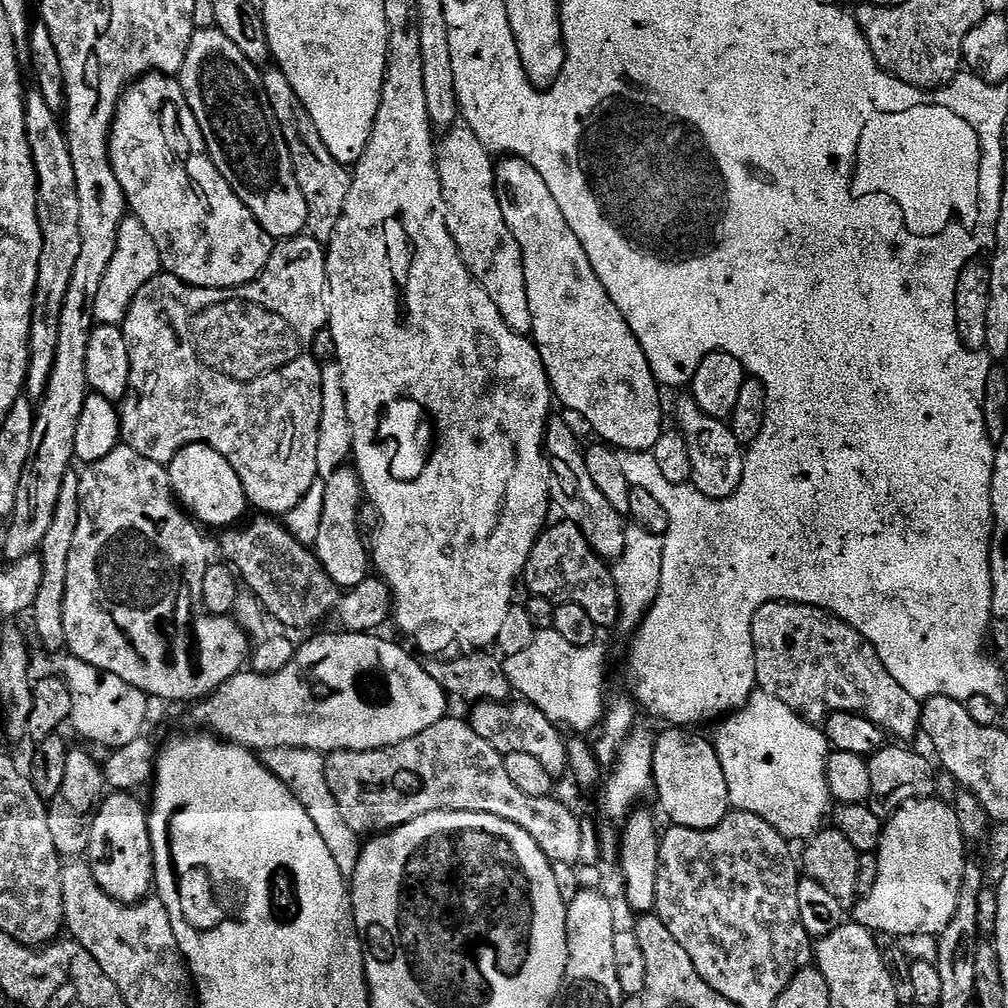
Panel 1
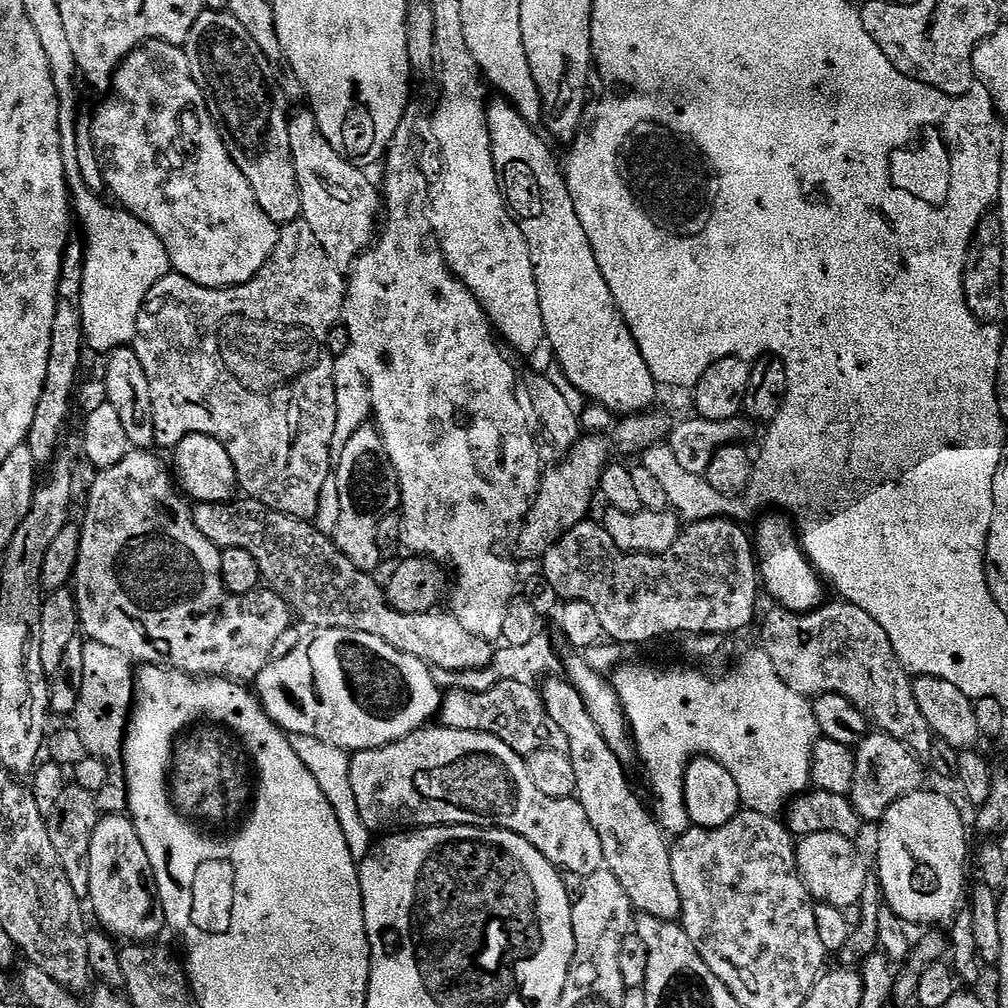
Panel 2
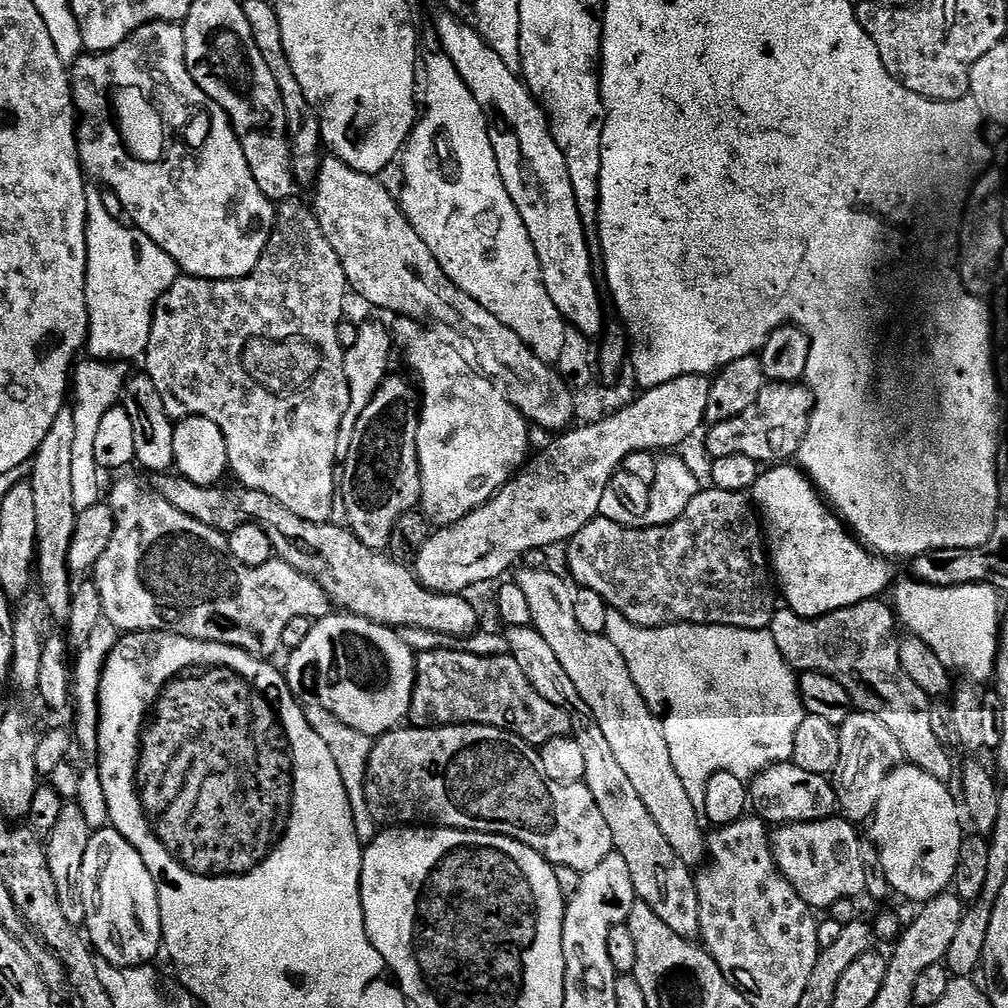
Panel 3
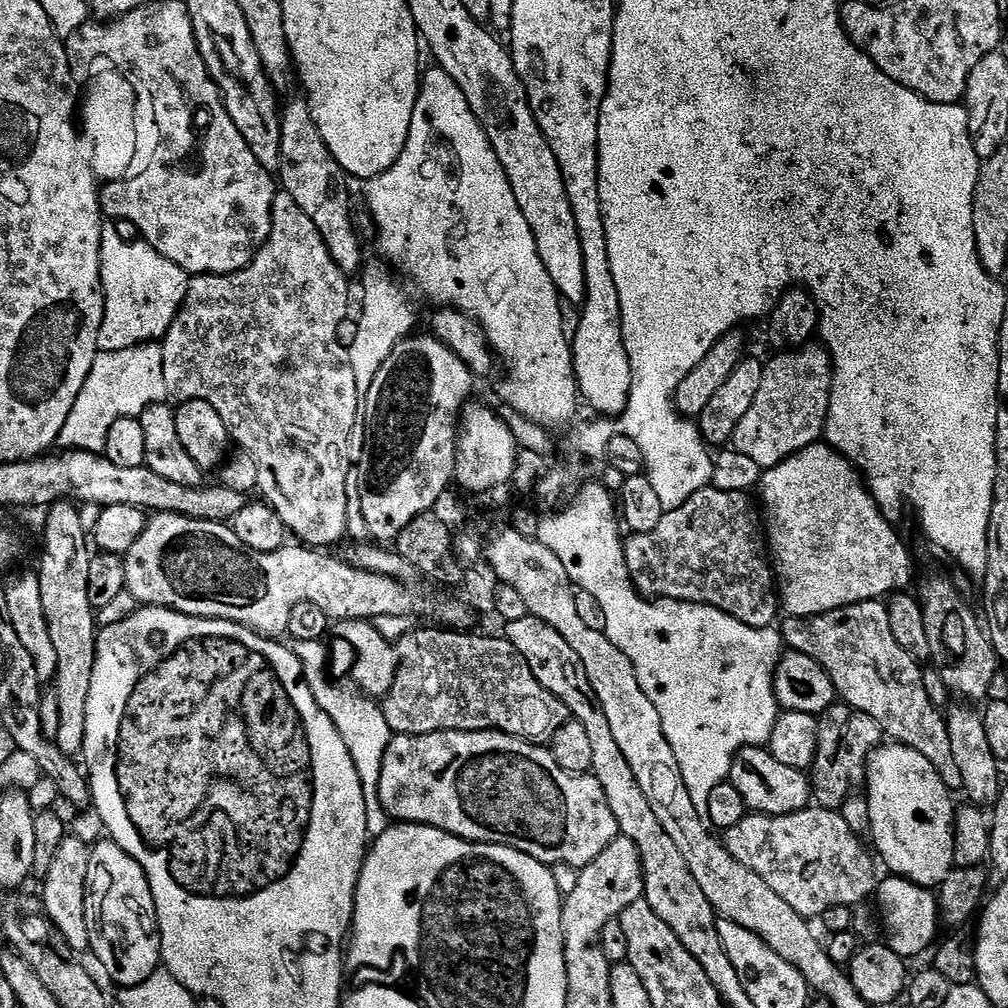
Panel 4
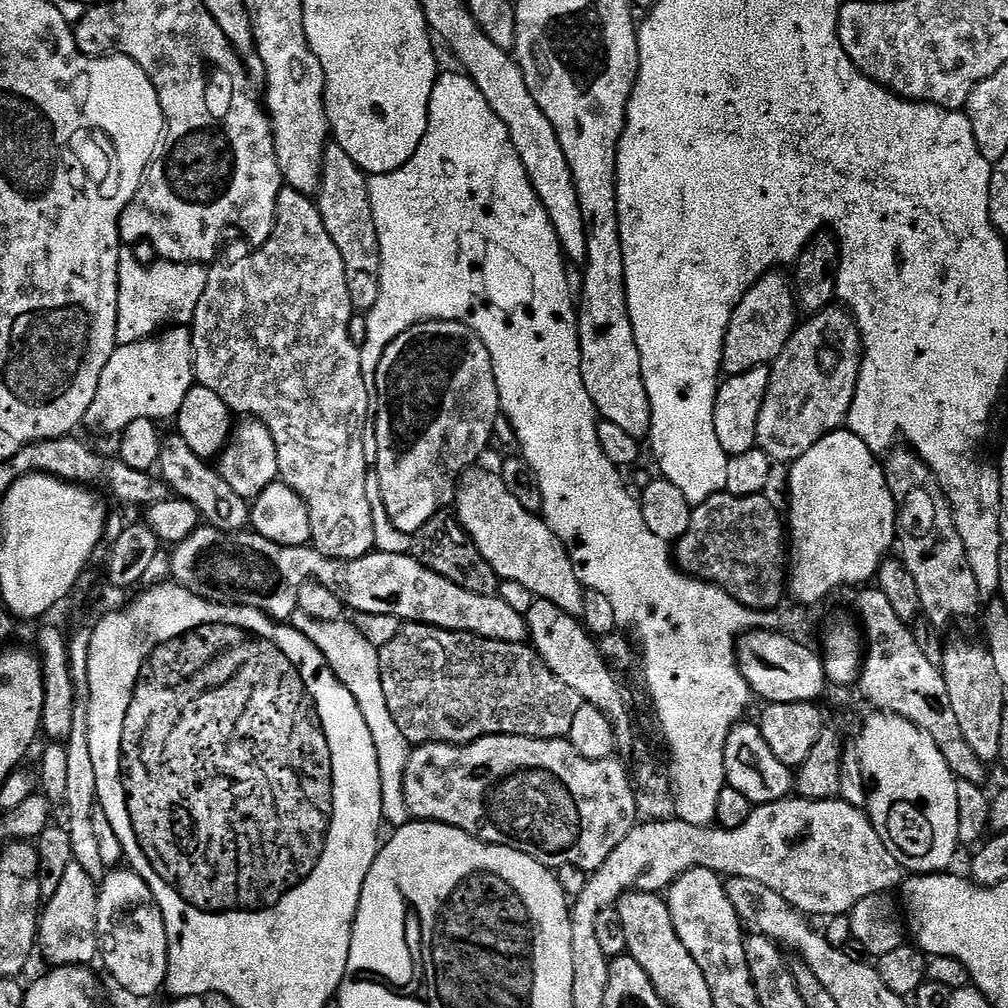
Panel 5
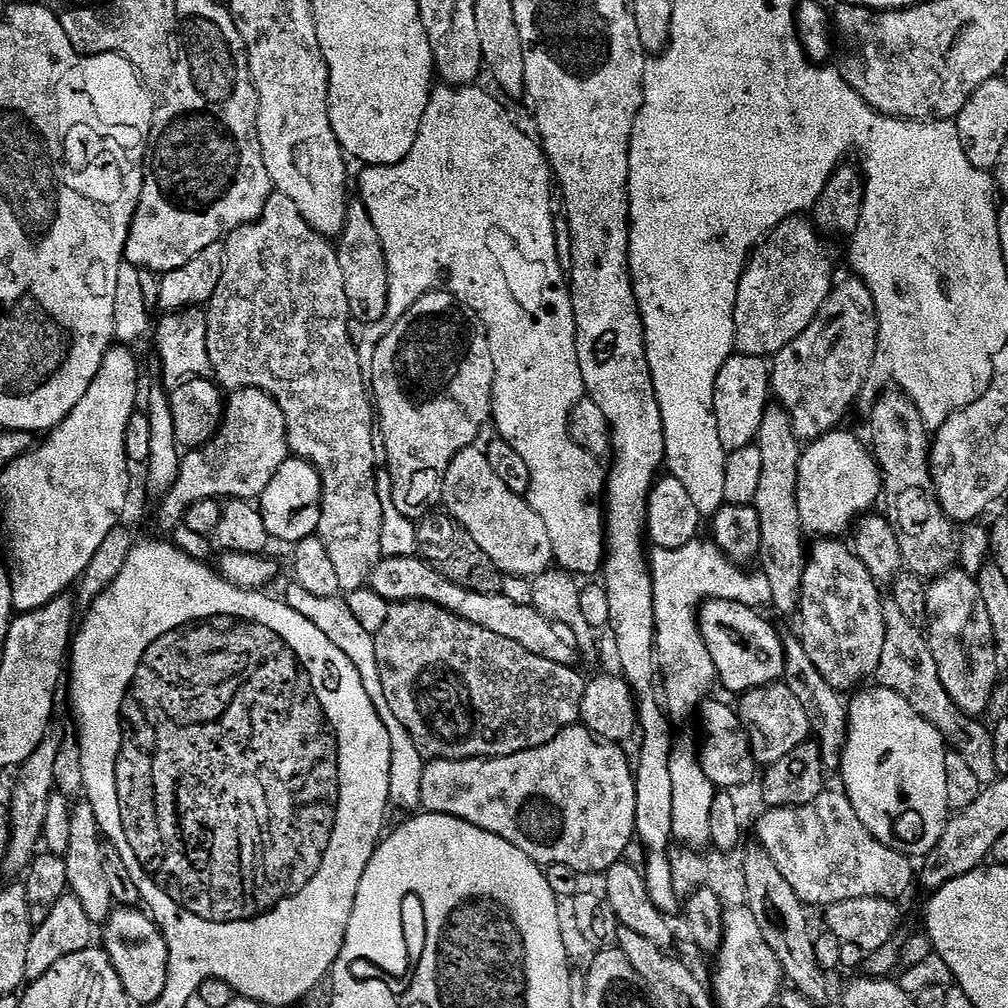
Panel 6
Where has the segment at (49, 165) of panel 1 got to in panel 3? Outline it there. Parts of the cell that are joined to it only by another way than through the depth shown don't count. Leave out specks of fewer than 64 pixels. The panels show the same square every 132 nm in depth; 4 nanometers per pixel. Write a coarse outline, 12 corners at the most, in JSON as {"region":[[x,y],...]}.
{"region":[[65,406],[31,461],[36,584],[67,621],[74,414]]}

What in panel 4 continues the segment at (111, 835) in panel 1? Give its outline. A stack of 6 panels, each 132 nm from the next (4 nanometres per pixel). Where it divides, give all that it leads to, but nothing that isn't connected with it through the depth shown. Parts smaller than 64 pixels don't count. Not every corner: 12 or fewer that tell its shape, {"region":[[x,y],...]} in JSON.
{"region":[[110,838],[92,848],[91,955],[120,988],[161,967],[148,876]]}

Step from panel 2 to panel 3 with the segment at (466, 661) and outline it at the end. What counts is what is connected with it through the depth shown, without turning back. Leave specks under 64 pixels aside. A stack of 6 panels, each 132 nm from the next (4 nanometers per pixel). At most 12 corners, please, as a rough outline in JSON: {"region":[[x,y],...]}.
{"region":[[150,484],[227,534],[258,525],[278,559],[374,624],[457,638],[478,631],[460,594],[336,522],[306,522],[253,488]]}

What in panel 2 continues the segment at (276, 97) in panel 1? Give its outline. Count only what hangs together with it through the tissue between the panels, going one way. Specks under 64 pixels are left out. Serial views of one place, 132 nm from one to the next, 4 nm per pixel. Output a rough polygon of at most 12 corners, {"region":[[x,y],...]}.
{"region":[[310,110],[287,117],[300,214],[341,270],[373,243],[382,192]]}

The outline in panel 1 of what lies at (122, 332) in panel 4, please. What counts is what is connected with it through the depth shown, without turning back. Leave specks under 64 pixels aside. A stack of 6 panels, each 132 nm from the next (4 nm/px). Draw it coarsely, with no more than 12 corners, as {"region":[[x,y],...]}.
{"region":[[125,218],[94,301],[96,323],[123,325],[161,275],[146,226]]}

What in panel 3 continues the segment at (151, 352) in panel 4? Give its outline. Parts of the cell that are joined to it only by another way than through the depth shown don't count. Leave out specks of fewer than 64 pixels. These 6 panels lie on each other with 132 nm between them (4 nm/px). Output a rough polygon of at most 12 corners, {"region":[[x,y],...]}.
{"region":[[84,358],[74,368],[74,506],[101,503],[94,438],[130,372]]}

